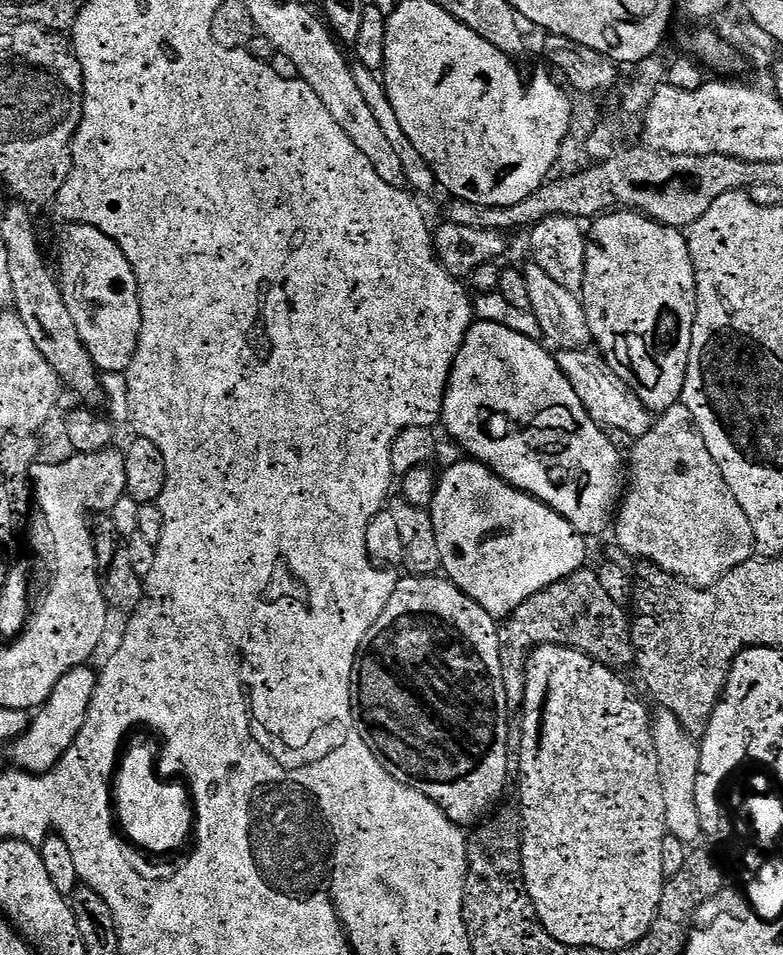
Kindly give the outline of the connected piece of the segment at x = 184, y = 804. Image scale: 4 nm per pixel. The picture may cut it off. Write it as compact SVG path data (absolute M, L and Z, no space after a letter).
M140 744L127 752L128 749L119 761L118 775L114 780L114 812L123 835L137 849L145 848L148 852L172 852L175 848L182 847L187 840L189 843L194 832L194 808L190 803L189 789L183 783L167 784L156 777L156 764L152 761L152 752L146 745Z

